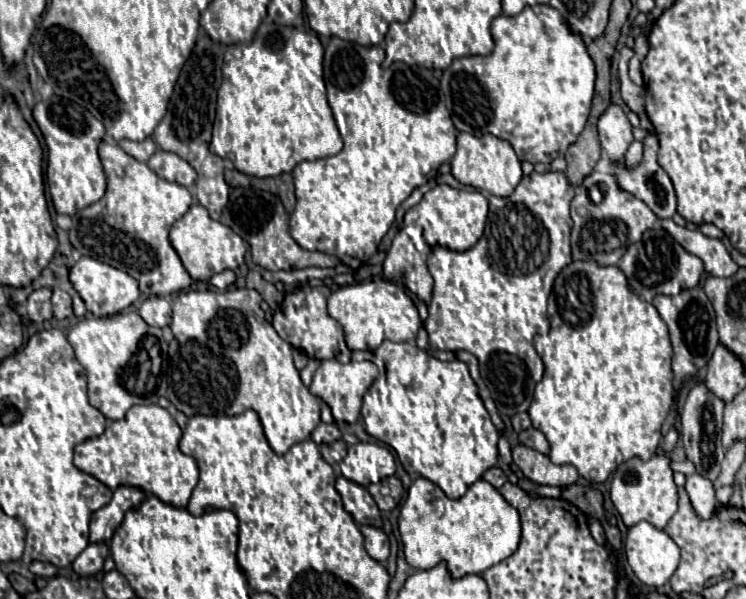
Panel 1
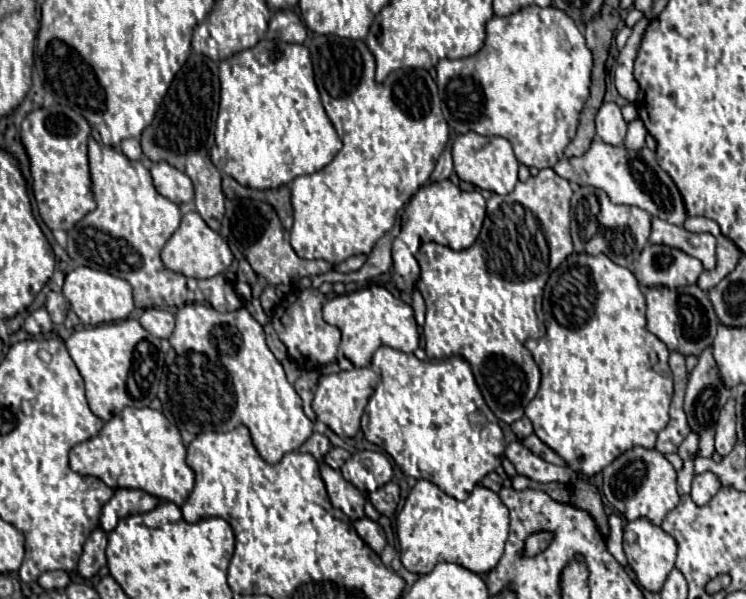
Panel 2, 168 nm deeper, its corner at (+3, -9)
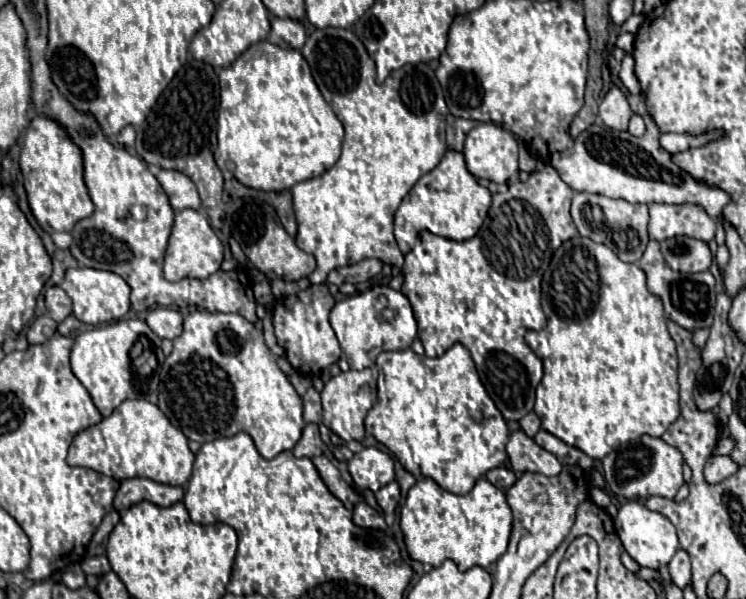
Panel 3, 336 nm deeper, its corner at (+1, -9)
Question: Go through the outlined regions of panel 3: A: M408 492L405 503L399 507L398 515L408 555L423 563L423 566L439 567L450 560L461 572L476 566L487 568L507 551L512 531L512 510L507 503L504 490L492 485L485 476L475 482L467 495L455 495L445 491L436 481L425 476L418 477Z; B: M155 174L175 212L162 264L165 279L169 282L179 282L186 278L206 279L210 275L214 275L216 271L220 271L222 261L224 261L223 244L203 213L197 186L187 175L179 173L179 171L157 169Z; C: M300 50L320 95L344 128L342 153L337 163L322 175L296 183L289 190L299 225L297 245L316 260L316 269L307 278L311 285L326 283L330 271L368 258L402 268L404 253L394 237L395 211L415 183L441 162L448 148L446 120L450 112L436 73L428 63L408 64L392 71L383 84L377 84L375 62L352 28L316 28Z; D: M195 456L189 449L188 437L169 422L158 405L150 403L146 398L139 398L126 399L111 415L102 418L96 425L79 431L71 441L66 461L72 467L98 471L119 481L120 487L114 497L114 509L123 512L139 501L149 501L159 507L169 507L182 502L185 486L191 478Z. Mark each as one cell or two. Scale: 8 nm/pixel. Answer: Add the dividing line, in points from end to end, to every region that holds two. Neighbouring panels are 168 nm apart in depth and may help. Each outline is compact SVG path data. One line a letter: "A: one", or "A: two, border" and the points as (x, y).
A: one
B: two, border (202, 211), (187, 207), (175, 212)
C: one
D: two, border (120, 482), (124, 478), (146, 476), (158, 482), (182, 485), (184, 487)

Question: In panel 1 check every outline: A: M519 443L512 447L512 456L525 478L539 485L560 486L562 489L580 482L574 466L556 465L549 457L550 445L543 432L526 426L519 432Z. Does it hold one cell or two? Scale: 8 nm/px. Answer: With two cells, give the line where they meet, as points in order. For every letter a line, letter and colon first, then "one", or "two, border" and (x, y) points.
A: two, border (519, 443), (521, 442), (548, 455)

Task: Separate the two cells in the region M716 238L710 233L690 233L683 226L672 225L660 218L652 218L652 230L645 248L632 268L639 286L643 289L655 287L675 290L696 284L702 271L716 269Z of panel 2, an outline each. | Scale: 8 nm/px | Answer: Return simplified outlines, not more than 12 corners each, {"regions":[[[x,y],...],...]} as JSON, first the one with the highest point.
{"regions":[[[652,218],[648,242],[716,269],[716,238]],[[647,242],[632,268],[639,286],[696,284],[699,259]]]}

